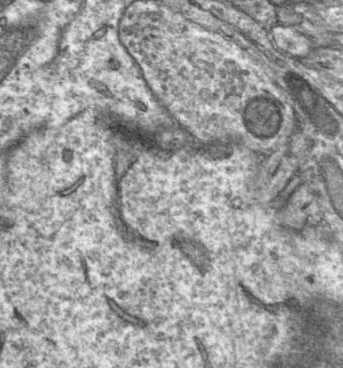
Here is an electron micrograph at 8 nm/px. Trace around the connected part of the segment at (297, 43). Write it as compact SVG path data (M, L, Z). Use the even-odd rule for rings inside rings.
M277 23L269 27L275 45L288 55L303 59L315 47L310 37L291 25Z

